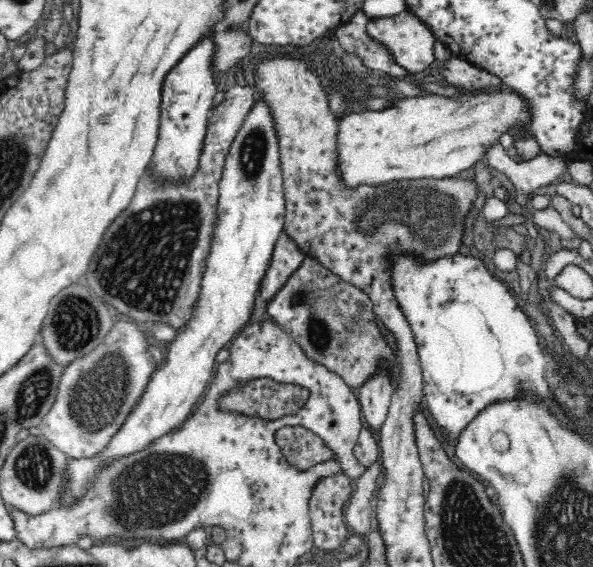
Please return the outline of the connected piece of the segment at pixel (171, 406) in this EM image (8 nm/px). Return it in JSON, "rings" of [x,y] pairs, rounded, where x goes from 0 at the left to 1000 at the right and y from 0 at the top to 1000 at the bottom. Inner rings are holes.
{"rings":[[[445,169],[423,187],[379,287],[366,374],[371,399],[364,402],[363,441],[351,457],[342,533],[331,561],[317,573],[319,578],[283,605],[278,637],[258,649],[238,698],[177,787],[157,804],[111,808],[103,825],[103,848],[91,871],[91,892],[110,901],[126,899],[153,878],[160,864],[167,864],[169,847],[175,845],[184,825],[251,794],[278,767],[288,767],[336,711],[332,705],[344,697],[349,674],[359,668],[364,624],[395,598],[395,589],[425,554],[435,490],[447,480],[464,427],[479,409],[482,354],[474,270],[465,199],[460,198],[459,178]]]}

